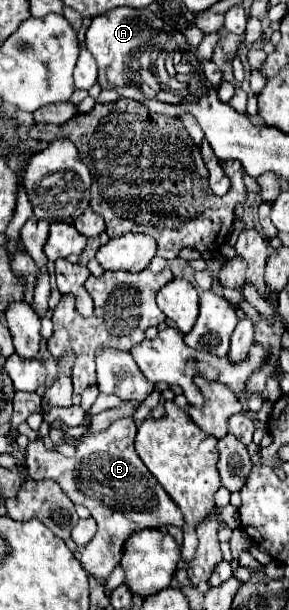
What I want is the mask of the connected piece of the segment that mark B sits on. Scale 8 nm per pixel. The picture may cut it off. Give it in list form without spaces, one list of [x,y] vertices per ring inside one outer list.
[[[119,419],[105,431],[93,433],[79,443],[77,453],[71,459],[63,457],[55,449],[47,449],[41,439],[31,441],[25,453],[25,467],[31,479],[55,479],[65,495],[69,495],[73,503],[85,505],[97,521],[95,537],[87,545],[77,547],[73,555],[91,577],[101,581],[105,581],[119,564],[123,543],[133,531],[143,527],[161,529],[167,525],[183,529],[181,509],[157,483],[133,449],[135,431],[137,427],[133,419]]]

